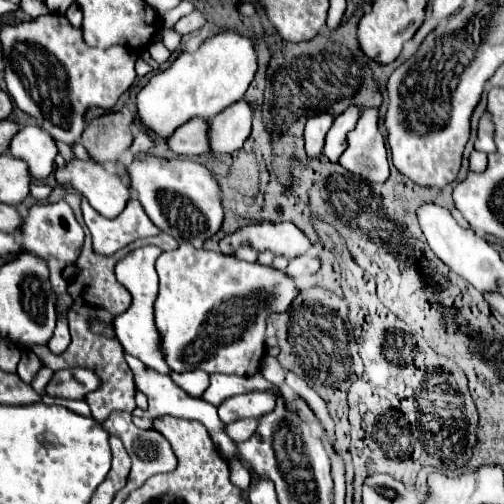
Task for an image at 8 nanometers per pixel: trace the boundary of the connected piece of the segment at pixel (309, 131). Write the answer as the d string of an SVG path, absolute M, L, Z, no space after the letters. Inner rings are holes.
M320 113L320 115L314 115L312 119L308 119L306 131L304 131L304 141L306 141L306 153L310 157L318 157L322 153L324 139L326 139L326 133L330 131L332 123L334 123L334 117L328 113Z

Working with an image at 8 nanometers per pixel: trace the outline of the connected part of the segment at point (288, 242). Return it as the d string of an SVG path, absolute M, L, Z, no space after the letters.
M290 221L284 223L252 223L246 225L232 235L226 235L220 241L220 251L226 255L234 255L238 245L250 241L260 253L266 249L272 249L274 253L286 255L288 259L306 253L312 243L310 239Z

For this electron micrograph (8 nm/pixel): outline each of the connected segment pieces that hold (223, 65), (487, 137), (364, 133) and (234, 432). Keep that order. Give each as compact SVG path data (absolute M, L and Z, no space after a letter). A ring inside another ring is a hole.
M222 31L206 39L196 51L182 51L166 69L150 77L138 93L138 115L142 123L162 137L170 137L176 127L192 117L212 119L232 103L240 101L258 71L254 41L238 31Z
M484 111L484 115L478 121L474 149L484 151L484 153L494 151L494 123L492 123L492 115L488 111Z
M378 107L362 111L356 129L348 135L348 149L340 155L338 163L352 173L360 173L368 181L384 183L388 179L388 159L378 119Z
M238 419L234 423L228 423L224 427L224 431L228 431L228 437L232 441L246 441L246 439L250 439L254 435L256 425L258 425L256 419Z

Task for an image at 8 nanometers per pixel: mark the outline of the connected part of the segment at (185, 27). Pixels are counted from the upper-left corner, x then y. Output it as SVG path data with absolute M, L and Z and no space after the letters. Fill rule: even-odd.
M194 11L182 17L174 26L174 30L184 35L201 29L206 24L206 20L201 13Z

